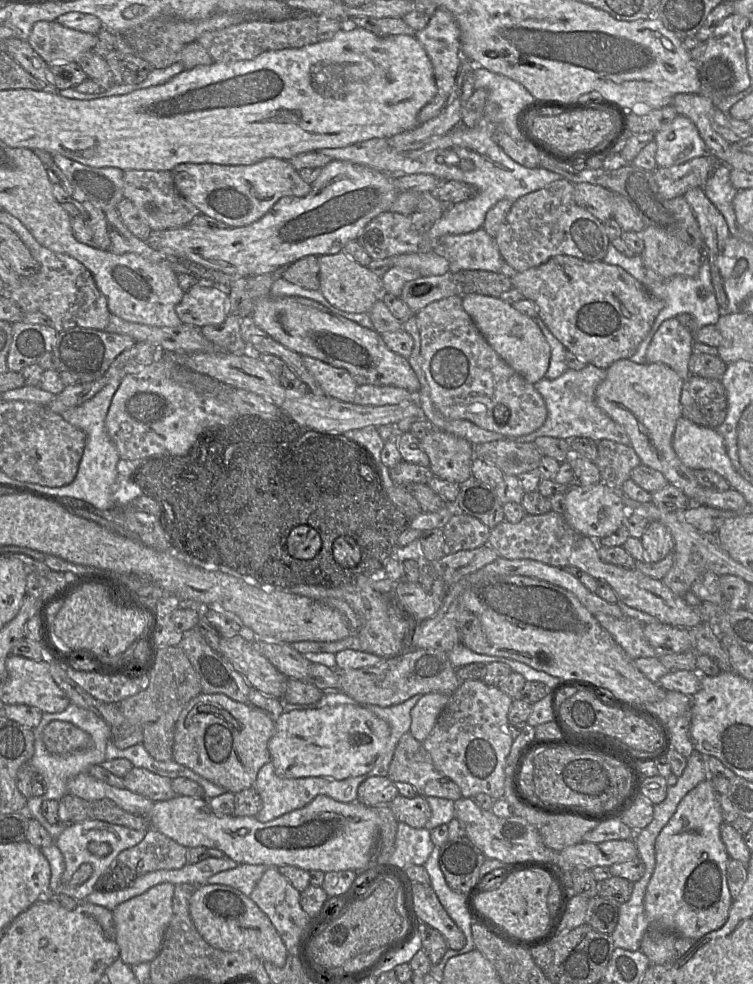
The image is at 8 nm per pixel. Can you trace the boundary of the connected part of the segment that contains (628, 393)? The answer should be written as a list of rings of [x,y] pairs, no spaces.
[[[620,359],[606,369],[606,377],[596,389],[596,404],[624,427],[642,464],[660,471],[669,483],[680,488],[691,500],[695,500],[703,486],[697,481],[694,470],[681,462],[672,445],[677,421],[683,416],[680,403],[683,383],[684,380],[678,373],[663,363],[638,364],[630,359]]]

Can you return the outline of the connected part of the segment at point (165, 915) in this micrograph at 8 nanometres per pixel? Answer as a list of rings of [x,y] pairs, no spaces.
[[[171,883],[158,884],[145,893],[121,903],[112,910],[115,923],[116,942],[119,946],[120,959],[135,965],[151,962],[158,955],[164,933],[172,917],[172,899],[175,885]]]

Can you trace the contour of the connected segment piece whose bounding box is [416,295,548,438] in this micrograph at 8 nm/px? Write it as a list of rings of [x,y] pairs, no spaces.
[[[455,295],[428,304],[416,314],[420,332],[420,366],[430,388],[434,406],[447,419],[469,420],[477,426],[516,438],[539,429],[546,421],[547,407],[534,384],[526,381],[489,345],[462,306],[462,296]]]

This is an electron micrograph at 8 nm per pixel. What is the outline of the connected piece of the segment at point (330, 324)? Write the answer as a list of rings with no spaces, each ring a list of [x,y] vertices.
[[[268,296],[256,304],[251,317],[267,336],[301,356],[307,355],[331,366],[347,370],[358,385],[396,386],[413,394],[417,394],[420,389],[420,382],[408,359],[390,350],[376,330],[363,327],[335,314],[312,299],[296,296],[281,298]]]

